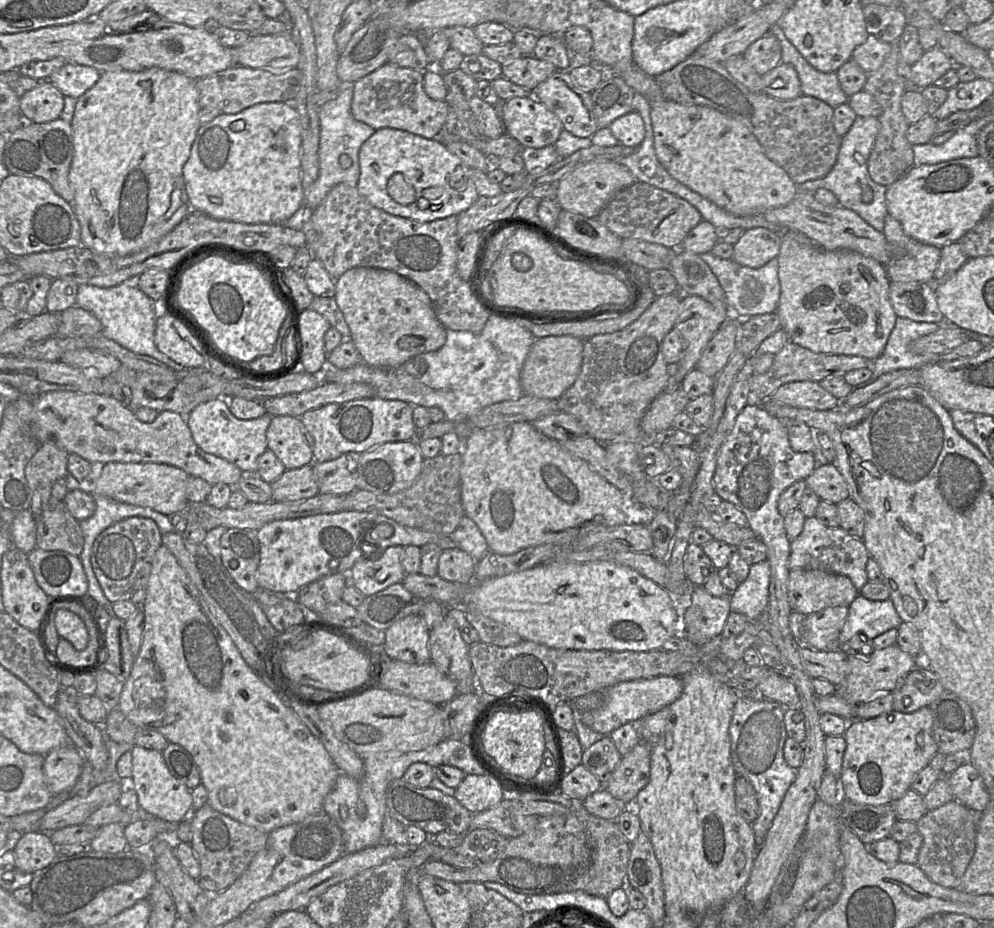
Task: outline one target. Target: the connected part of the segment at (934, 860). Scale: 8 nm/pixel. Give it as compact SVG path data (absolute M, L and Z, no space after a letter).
M956 799L928 810L917 822L923 841L919 850L917 866L935 884L944 888L957 889L969 866L976 848L977 815Z

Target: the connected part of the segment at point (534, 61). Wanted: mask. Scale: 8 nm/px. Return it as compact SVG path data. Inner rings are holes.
M524 55L502 64L502 76L532 93L558 69L551 62Z

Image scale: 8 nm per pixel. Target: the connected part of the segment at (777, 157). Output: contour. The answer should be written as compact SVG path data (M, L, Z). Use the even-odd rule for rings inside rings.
M691 55L671 70L654 78L666 100L710 107L745 125L755 135L766 156L784 169L796 185L825 177L836 163L842 138L834 130L834 109L822 100L805 95L793 100L779 100L763 92L753 92L735 80L722 63L697 55Z

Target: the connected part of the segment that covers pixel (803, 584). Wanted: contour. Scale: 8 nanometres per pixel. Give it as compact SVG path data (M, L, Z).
M790 569L787 589L791 610L805 616L828 607L848 607L859 595L848 577L819 569Z

